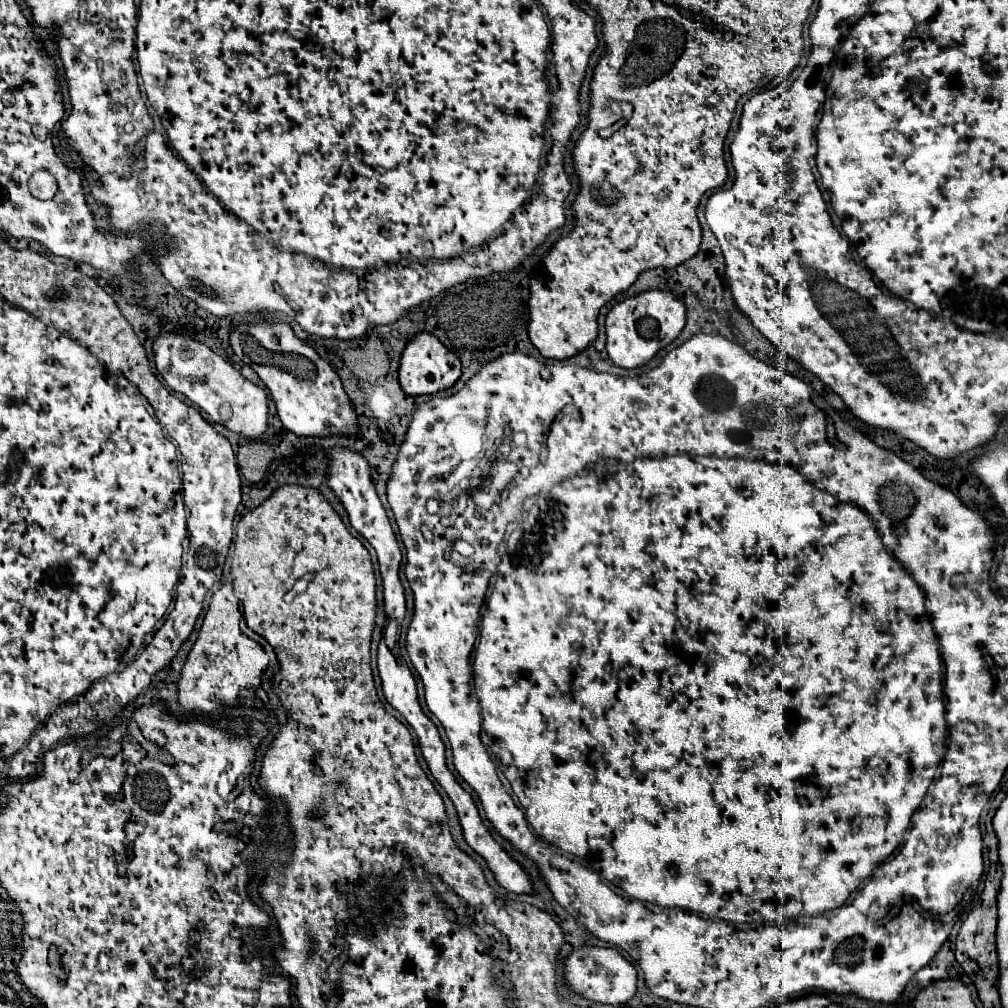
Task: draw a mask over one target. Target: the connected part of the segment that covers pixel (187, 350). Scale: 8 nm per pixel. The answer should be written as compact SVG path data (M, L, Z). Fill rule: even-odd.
M161 334L153 344L155 364L163 380L175 392L185 394L195 406L205 410L213 424L225 426L229 432L235 432L243 438L257 440L267 432L269 404L263 388L245 380L227 360L217 356L205 344L179 336L179 334ZM225 404L225 418L221 418L219 408Z

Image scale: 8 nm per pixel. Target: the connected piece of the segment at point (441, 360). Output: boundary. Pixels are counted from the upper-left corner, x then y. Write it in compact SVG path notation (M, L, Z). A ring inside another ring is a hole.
M419 334L409 342L409 346L403 350L401 366L399 366L399 382L407 396L423 396L423 394L437 394L447 388L451 388L461 376L461 362L455 358L453 352L445 350L437 338L431 338L431 334Z

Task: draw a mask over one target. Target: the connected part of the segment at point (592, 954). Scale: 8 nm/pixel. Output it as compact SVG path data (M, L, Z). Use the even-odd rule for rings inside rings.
M577 948L565 960L565 968L565 980L571 986L571 990L581 996L587 996L589 1000L601 1004L625 1004L637 992L637 970L615 948Z

